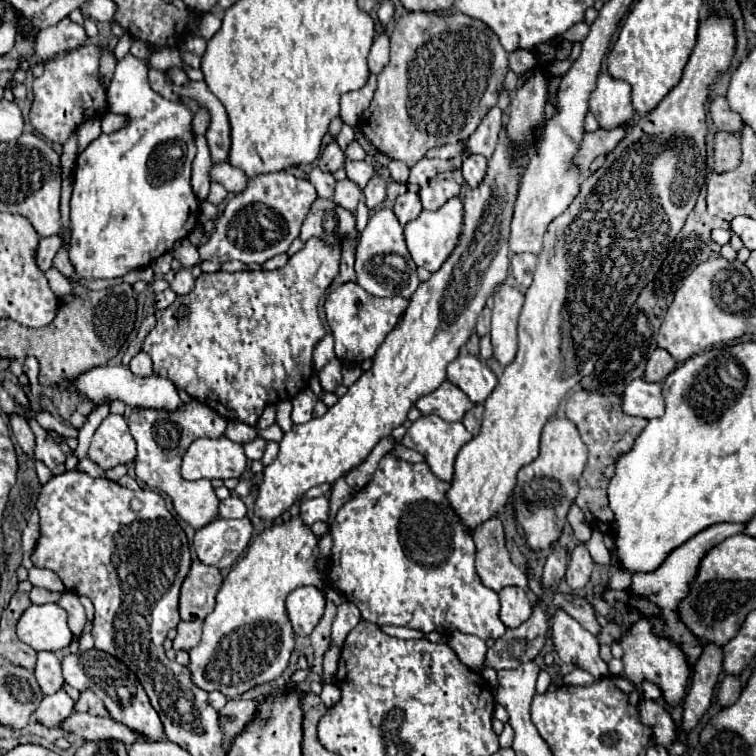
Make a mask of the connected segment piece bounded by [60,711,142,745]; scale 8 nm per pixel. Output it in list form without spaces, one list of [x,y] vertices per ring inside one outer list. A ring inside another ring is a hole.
[[[70,713],[62,723],[60,729],[66,733],[76,733],[84,737],[86,741],[98,741],[98,739],[114,739],[124,743],[134,743],[142,739],[140,735],[132,733],[128,727],[116,723],[110,717],[92,717],[90,713]]]

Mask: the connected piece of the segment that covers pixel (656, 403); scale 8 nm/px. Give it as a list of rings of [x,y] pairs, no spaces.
[[[634,379],[624,395],[622,409],[632,417],[654,419],[664,415],[664,399],[662,399],[662,383],[648,383],[644,379]]]

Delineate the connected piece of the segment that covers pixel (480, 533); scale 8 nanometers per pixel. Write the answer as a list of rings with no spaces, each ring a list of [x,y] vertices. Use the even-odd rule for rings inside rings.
[[[490,519],[474,531],[476,573],[484,587],[500,593],[504,587],[528,589],[528,577],[518,569],[506,551],[506,537],[500,519]]]

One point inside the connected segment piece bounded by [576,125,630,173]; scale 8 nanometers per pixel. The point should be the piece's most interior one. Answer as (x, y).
(601, 142)

